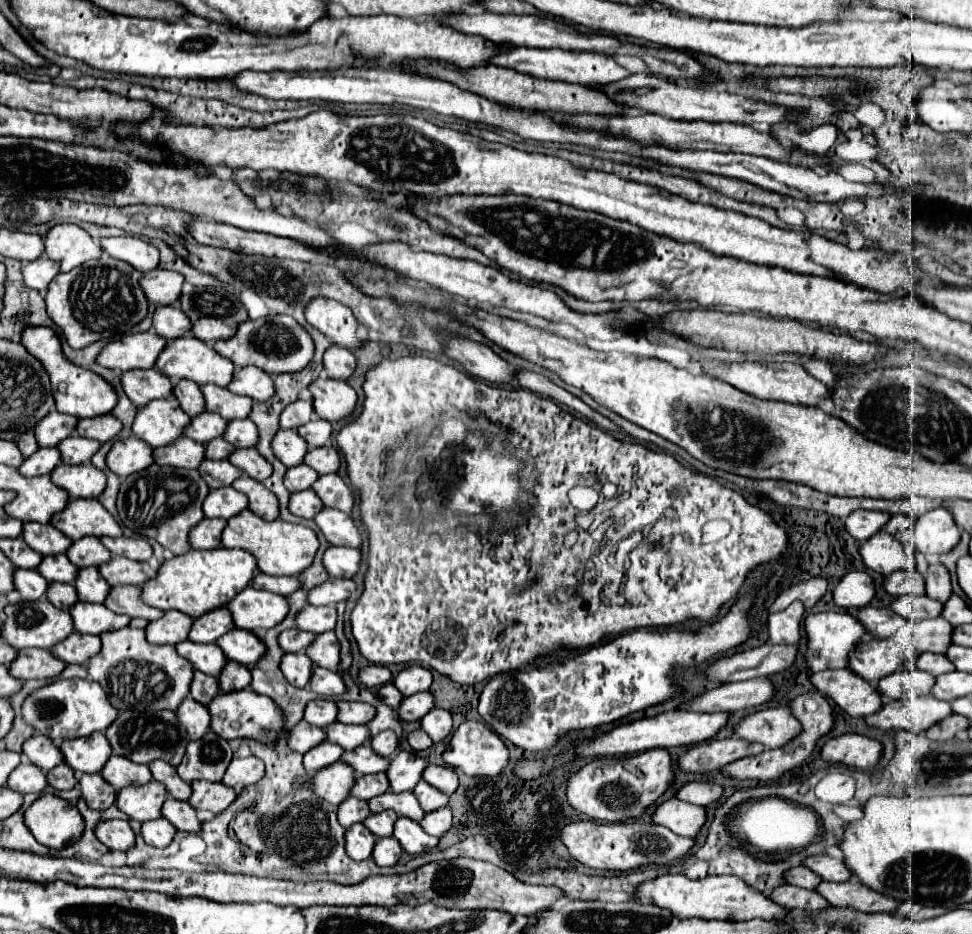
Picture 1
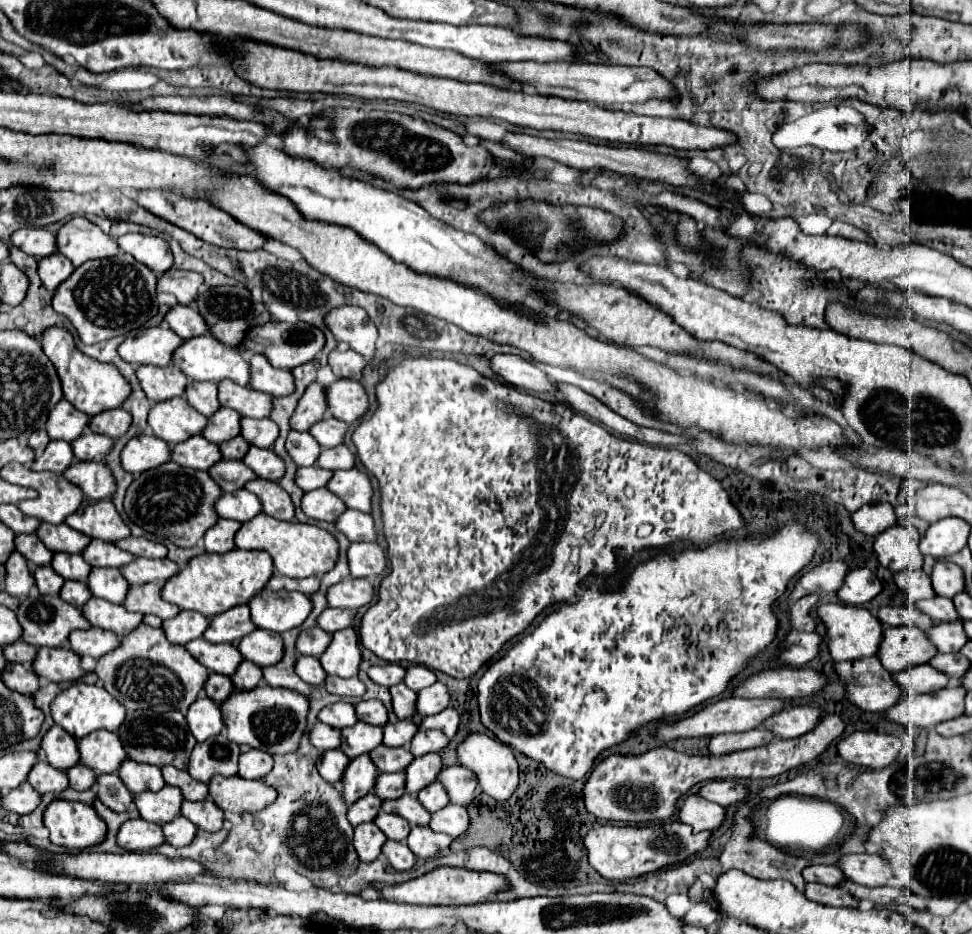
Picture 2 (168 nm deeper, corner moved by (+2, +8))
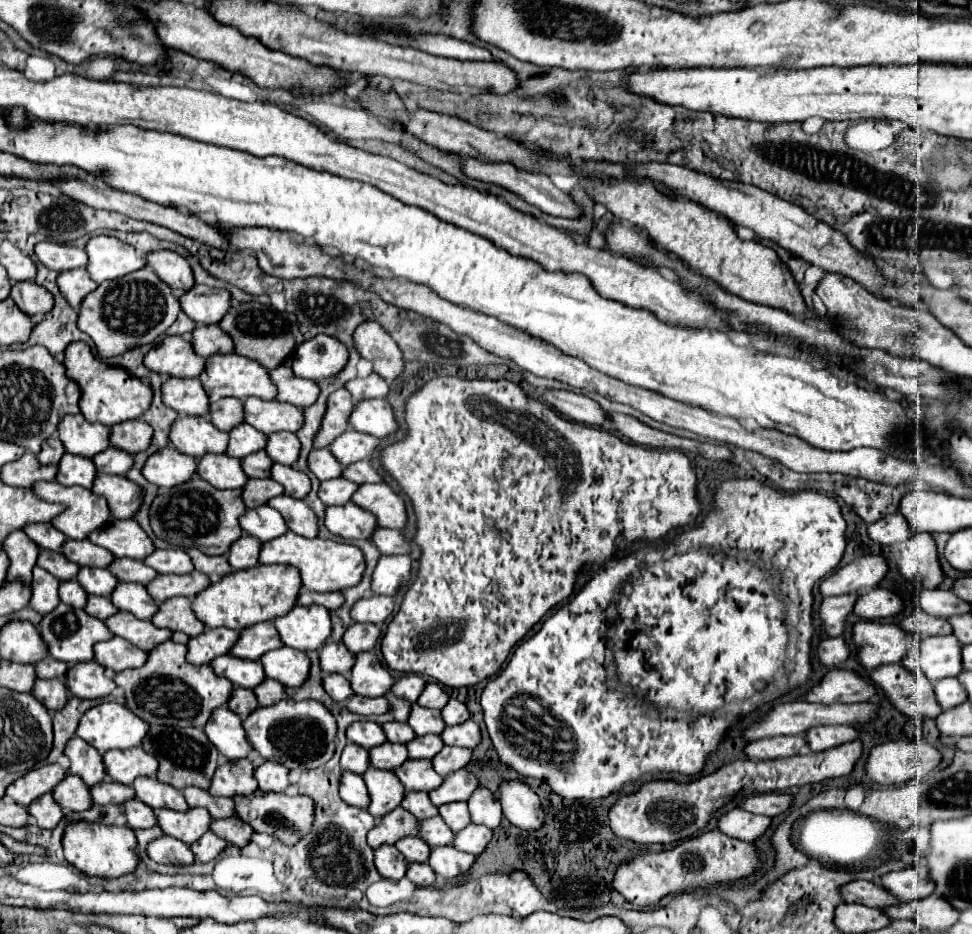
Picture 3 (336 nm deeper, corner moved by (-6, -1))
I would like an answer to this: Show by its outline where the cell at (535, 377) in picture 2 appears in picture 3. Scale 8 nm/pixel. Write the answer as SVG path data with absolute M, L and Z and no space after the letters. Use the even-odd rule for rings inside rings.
M544 390L542 398L574 422L582 422L588 426L602 426L606 422L600 404L586 394L576 394L568 390Z

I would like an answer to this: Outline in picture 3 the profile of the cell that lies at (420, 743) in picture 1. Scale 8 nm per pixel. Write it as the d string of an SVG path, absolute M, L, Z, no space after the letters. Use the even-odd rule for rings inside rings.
M444 746L442 752L436 758L432 758L432 764L434 764L434 770L440 776L448 776L452 772L458 772L458 770L466 768L470 758L472 758L472 750L470 748Z

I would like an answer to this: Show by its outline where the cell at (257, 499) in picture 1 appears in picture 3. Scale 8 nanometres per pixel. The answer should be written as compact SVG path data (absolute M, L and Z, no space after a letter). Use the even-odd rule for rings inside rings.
M282 494L282 496L272 498L268 502L268 506L276 508L284 516L284 520L292 532L306 536L306 538L318 536L318 518L314 516L312 508L308 508L308 504L304 500L296 500L296 498Z

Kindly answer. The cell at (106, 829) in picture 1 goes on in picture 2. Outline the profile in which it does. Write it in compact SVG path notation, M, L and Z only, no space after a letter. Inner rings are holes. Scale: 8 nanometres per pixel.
M130 819L120 825L116 833L116 843L126 851L142 851L162 845L164 835L158 823L150 823L144 819Z

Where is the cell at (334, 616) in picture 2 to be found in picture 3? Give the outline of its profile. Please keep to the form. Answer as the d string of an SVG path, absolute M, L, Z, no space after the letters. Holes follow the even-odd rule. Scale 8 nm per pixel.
M352 624L344 634L344 644L352 654L372 652L380 636L382 636L382 630L376 624Z

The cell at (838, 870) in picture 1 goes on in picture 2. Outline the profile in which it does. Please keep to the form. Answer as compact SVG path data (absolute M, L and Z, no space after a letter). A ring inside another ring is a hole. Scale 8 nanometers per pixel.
M854 853L854 855L840 855L836 867L844 873L848 881L856 881L860 885L878 887L886 885L892 879L890 865L876 855L870 853Z

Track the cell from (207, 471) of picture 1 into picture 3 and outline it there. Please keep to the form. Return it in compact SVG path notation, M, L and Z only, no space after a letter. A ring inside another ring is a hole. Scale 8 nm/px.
M248 480L242 492L242 498L246 502L246 508L258 508L266 504L270 498L280 494L284 494L284 488L274 480Z

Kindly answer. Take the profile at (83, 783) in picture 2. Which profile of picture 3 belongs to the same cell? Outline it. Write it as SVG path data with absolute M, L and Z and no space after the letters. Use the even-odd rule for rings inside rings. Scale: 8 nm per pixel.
M102 782L92 786L92 800L96 804L124 804L128 800L136 798L134 788L124 786L120 782Z

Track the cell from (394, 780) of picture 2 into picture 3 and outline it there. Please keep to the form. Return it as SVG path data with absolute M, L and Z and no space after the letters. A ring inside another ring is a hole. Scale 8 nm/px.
M406 792L402 806L412 812L418 820L428 820L438 816L438 808L428 800L428 794L424 792Z

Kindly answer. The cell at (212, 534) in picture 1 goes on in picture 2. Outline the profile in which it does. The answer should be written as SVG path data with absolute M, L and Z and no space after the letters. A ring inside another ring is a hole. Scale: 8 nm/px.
M218 519L214 527L210 527L202 541L204 549L210 553L226 553L234 549L234 533L240 529L240 523L234 519Z

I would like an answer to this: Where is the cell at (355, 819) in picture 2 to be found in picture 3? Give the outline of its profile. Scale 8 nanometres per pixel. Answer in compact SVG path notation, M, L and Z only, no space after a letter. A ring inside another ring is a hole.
M396 808L384 818L380 818L376 822L376 828L368 832L368 844L376 850L382 844L396 844L396 840L402 840L406 836L418 836L418 830L420 820L404 808Z

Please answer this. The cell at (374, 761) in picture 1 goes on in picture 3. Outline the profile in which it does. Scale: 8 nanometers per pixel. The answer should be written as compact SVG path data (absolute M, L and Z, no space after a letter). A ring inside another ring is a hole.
M408 760L394 772L404 784L406 792L430 792L444 782L444 778L434 772L430 760Z

